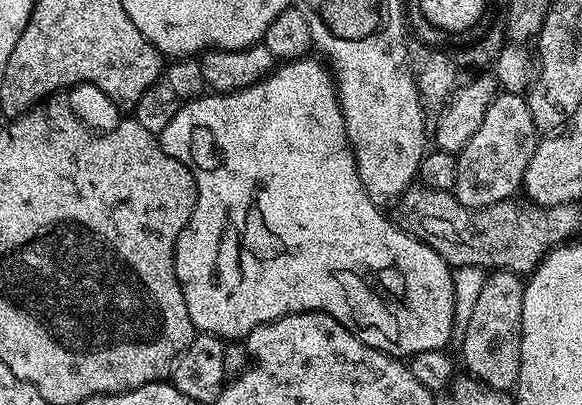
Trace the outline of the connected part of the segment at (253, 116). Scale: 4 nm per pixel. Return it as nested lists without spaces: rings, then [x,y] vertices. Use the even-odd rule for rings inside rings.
[[[306,55],[296,61],[286,61],[280,67],[274,68],[268,77],[256,81],[246,89],[236,89],[233,93],[210,92],[184,102],[175,119],[171,119],[167,127],[163,127],[159,140],[167,155],[185,162],[197,184],[197,206],[187,227],[183,227],[173,252],[175,275],[187,303],[187,315],[197,333],[209,333],[226,343],[237,343],[248,337],[255,327],[285,317],[289,313],[326,313],[334,317],[340,325],[347,327],[351,335],[367,343],[367,347],[398,359],[408,359],[423,351],[445,349],[448,341],[455,337],[453,269],[431,247],[403,232],[396,220],[385,221],[381,214],[384,212],[367,195],[363,179],[359,179],[353,149],[349,146],[345,116],[341,110],[341,101],[337,98],[333,74],[316,56]]]

